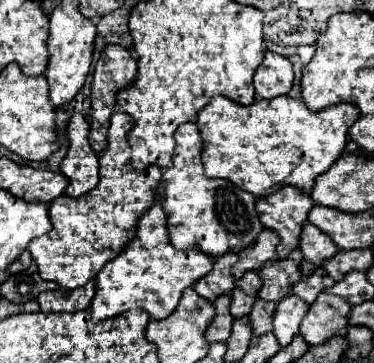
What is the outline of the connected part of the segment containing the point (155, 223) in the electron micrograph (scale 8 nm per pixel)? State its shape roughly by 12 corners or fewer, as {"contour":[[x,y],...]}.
{"contour":[[159,203],[97,273],[95,321],[129,309],[175,311],[211,271],[199,249],[169,243]]}

